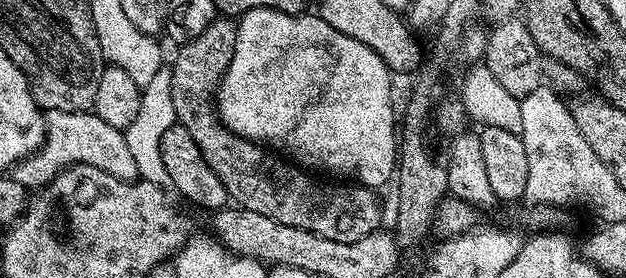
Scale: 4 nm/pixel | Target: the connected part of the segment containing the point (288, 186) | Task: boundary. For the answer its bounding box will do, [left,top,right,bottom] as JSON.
[171,16,382,242]

